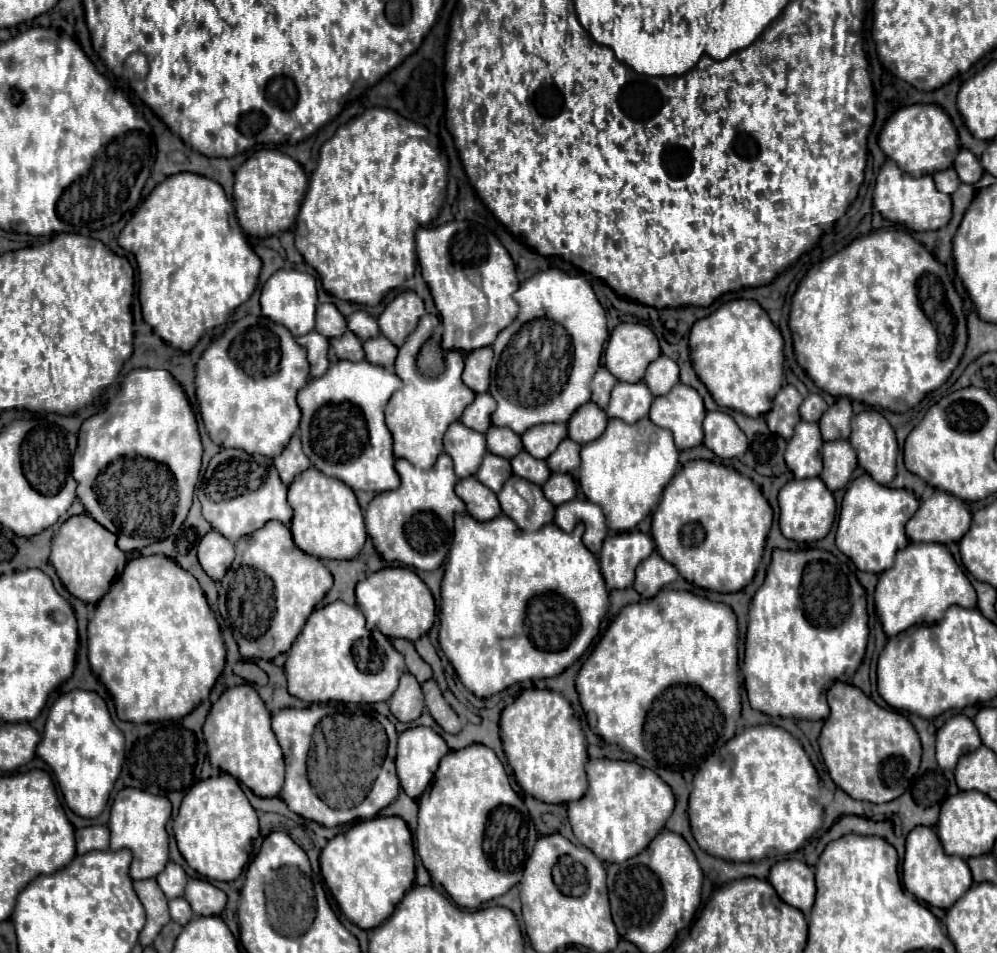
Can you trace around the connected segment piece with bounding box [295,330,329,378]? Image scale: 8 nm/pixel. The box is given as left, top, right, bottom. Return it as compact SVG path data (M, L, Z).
M313 330L301 338L295 338L295 340L307 352L307 360L311 366L311 378L319 378L321 374L325 374L325 370L329 366L329 360L327 360L329 342L327 342L327 338Z

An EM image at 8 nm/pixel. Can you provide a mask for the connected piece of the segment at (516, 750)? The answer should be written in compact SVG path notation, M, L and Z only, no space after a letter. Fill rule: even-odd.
M525 690L501 714L501 740L517 784L547 804L567 804L583 798L587 790L587 746L581 722L567 698L553 690Z

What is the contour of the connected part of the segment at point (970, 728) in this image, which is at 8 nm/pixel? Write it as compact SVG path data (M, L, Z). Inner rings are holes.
M959 714L943 724L937 732L937 762L945 770L955 770L961 756L977 750L981 746L975 724Z

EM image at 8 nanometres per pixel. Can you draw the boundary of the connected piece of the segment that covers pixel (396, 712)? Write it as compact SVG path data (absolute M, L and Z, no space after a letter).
M403 674L399 680L399 688L389 700L391 714L399 722L413 722L421 716L423 706L425 702L423 702L423 692L419 682L411 674Z

